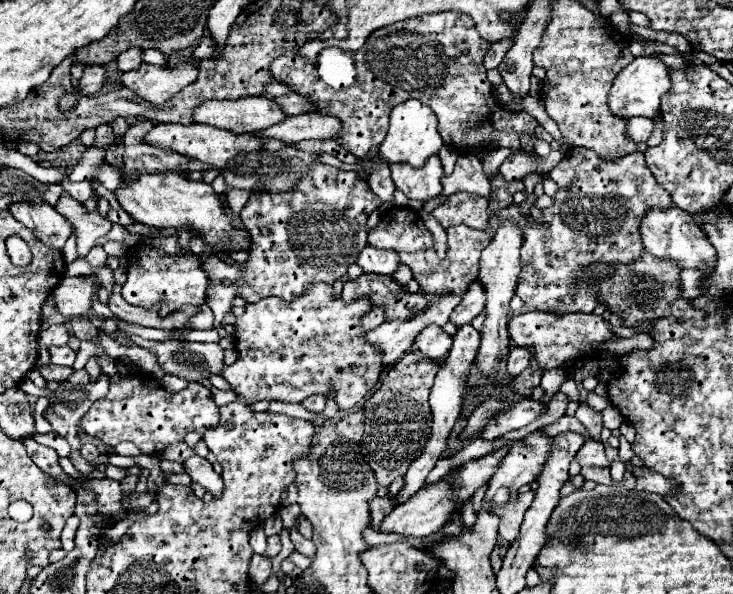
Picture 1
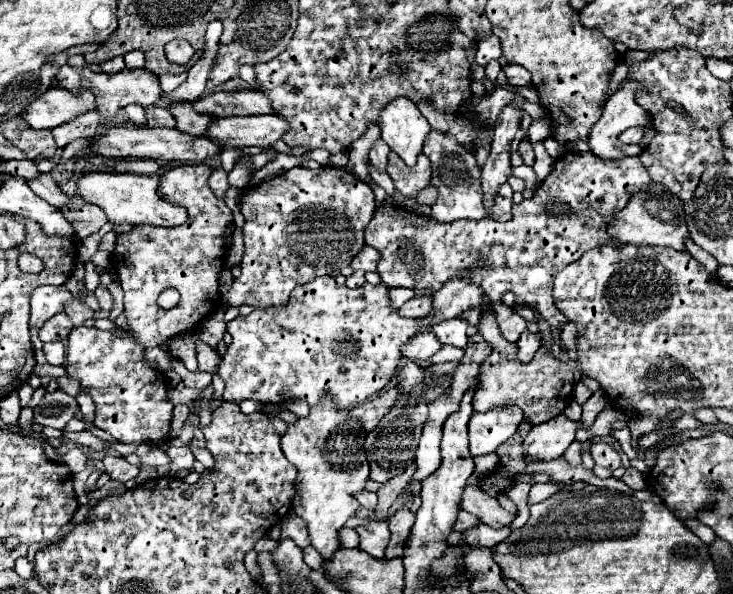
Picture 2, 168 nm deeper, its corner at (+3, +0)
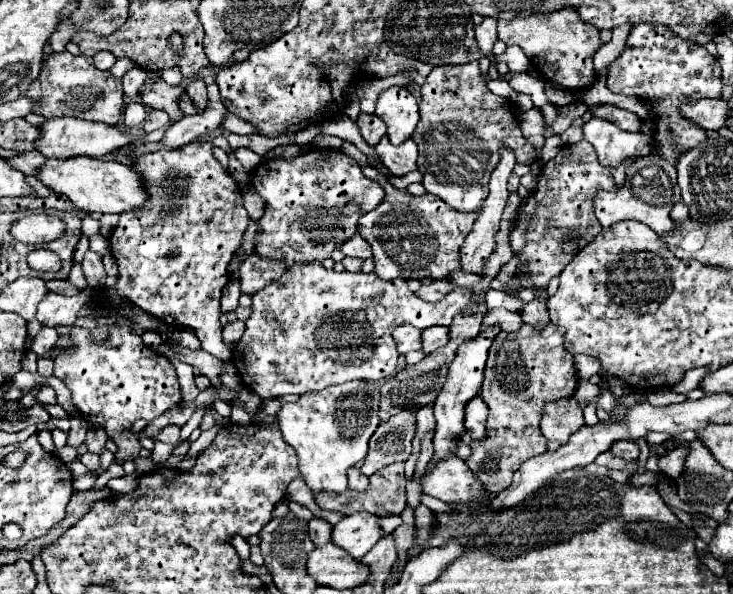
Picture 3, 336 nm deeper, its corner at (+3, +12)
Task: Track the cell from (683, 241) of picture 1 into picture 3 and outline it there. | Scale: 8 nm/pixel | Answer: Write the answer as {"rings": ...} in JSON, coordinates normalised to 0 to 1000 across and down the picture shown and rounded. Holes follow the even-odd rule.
{"rings":[[[894,259],[869,266],[869,276],[855,290],[850,316],[844,316],[842,323],[814,323],[809,337],[812,337],[812,364],[823,384],[831,384],[834,377],[847,370],[872,370],[896,394],[913,391],[913,384],[918,384],[918,370],[913,364],[915,347],[929,337],[924,313],[924,286]]]}

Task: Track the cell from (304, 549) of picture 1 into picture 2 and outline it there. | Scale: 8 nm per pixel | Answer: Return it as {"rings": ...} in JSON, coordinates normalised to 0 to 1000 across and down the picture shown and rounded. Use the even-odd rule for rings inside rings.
{"rings":[[[419,919],[416,926],[416,946],[427,956],[427,960],[438,960],[438,949],[441,949],[441,936],[427,923],[427,919]]]}

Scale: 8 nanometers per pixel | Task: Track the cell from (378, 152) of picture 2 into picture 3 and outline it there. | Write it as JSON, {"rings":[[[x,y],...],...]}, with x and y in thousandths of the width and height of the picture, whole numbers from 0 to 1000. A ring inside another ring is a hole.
{"rings":[[[498,189],[490,192],[487,212],[490,212],[492,229],[498,232],[498,239],[506,242],[506,246],[514,246],[517,236],[525,229],[525,219],[528,219],[523,202],[517,202],[512,192],[498,192]]]}

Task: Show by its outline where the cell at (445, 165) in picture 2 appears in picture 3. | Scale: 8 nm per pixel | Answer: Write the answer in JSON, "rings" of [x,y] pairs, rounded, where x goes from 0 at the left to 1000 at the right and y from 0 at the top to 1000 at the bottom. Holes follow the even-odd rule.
{"rings":[[[640,104],[632,111],[596,111],[591,121],[580,131],[580,141],[574,145],[574,202],[569,209],[569,219],[563,222],[563,236],[572,246],[572,269],[569,279],[577,293],[577,313],[585,327],[599,330],[604,340],[610,340],[615,350],[626,357],[651,357],[656,354],[656,343],[662,340],[662,330],[667,323],[664,306],[667,293],[675,283],[681,269],[681,249],[694,246],[703,253],[705,273],[730,273],[730,253],[727,246],[711,229],[708,205],[703,192],[697,189],[697,172],[692,165],[683,165],[662,145],[653,108]]]}

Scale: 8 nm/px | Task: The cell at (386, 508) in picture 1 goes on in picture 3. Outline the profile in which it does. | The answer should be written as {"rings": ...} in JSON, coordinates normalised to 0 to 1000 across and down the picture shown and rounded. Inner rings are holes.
{"rings":[[[479,788],[473,795],[473,801],[476,801],[476,822],[479,825],[498,825],[498,822],[503,822],[503,805],[498,798],[492,798],[487,788]]]}

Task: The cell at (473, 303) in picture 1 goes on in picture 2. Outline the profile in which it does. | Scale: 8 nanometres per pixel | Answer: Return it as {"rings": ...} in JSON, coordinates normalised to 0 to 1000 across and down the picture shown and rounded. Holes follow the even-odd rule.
{"rings":[[[629,535],[607,539],[602,545],[593,545],[593,552],[588,552],[588,559],[596,566],[602,582],[613,579],[621,586],[634,586],[634,579],[637,579],[634,556],[637,556],[637,549],[634,549],[634,539],[629,539]]]}

